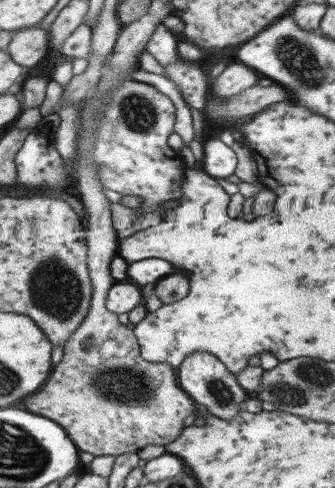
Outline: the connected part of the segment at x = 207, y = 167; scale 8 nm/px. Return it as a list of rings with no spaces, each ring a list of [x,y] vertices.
[[[220,138],[203,142],[200,167],[213,178],[226,178],[235,175],[239,157],[232,146],[226,145]]]

